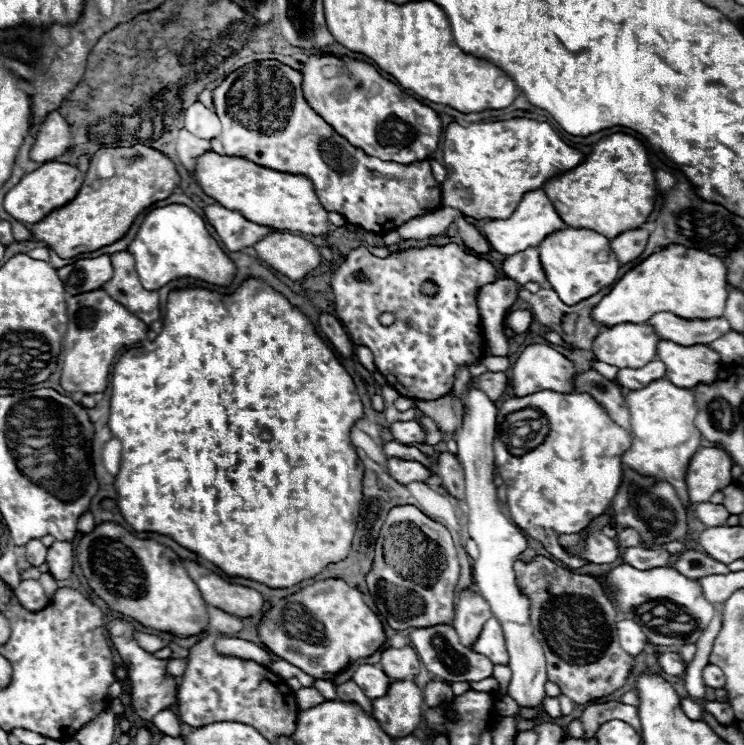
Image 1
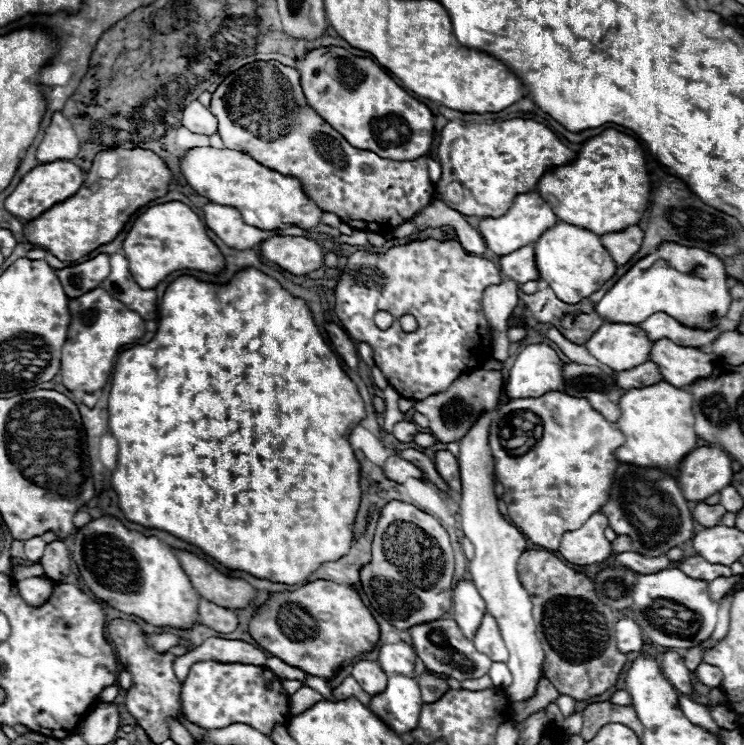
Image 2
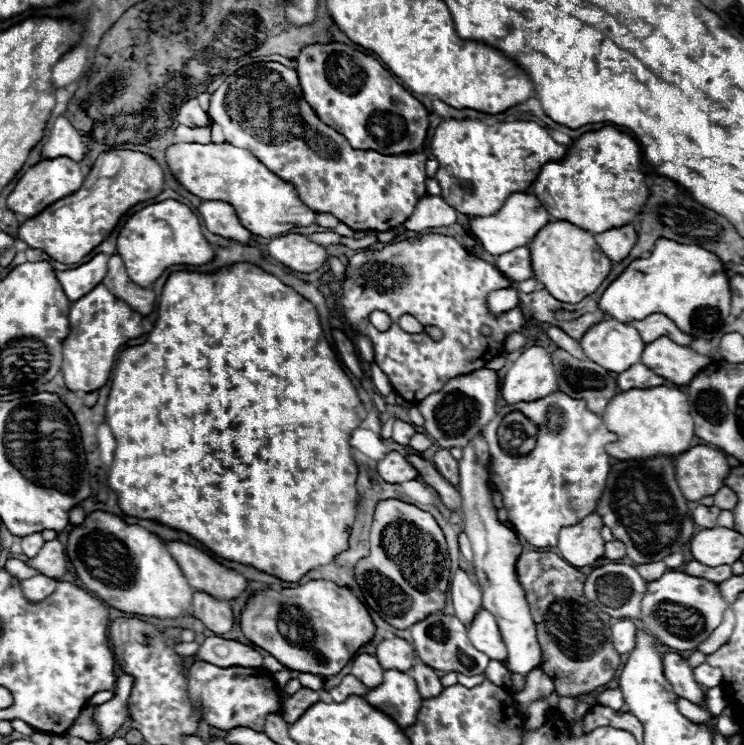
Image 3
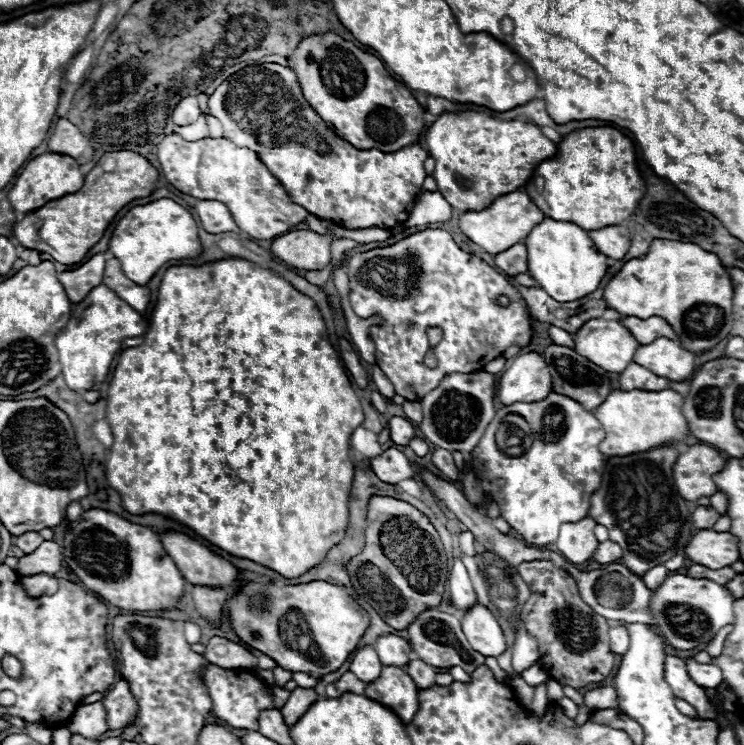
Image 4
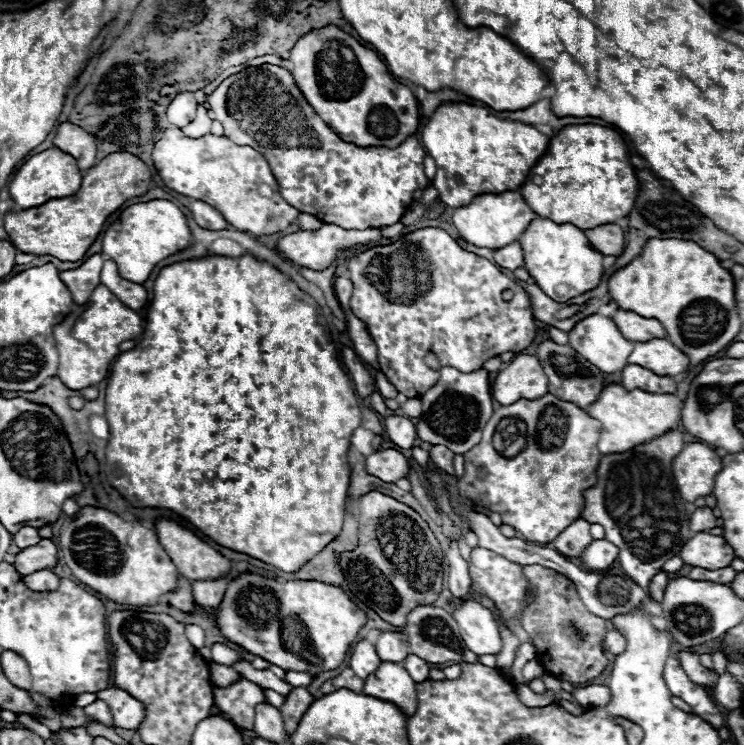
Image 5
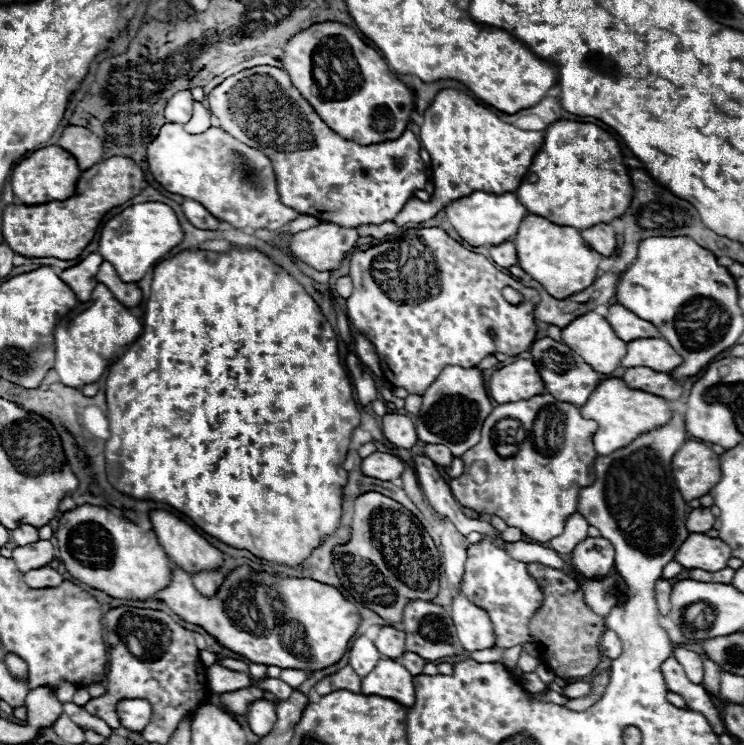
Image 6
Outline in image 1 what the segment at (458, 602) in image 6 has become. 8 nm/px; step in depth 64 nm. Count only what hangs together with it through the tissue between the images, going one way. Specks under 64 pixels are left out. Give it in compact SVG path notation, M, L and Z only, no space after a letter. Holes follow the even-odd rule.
M490 616L474 642L474 650L478 654L488 656L494 664L508 664L508 650L502 628L494 616Z

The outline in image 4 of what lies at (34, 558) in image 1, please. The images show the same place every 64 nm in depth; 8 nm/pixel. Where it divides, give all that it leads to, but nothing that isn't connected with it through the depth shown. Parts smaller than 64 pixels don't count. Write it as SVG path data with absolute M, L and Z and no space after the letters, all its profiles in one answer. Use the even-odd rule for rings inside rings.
M28 530L28 532L24 532L24 534L20 534L20 536L16 538L16 546L18 546L20 550L24 550L26 554L32 552L34 548L38 548L40 542L42 542L42 536L40 536L38 532L34 532L34 530Z

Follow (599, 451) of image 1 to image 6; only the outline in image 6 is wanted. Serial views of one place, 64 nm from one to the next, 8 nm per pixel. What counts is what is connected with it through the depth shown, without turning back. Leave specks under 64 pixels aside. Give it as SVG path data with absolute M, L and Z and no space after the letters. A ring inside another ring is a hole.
M550 394L498 404L482 424L480 442L462 456L462 462L468 466L464 466L462 476L450 480L450 492L464 508L478 514L496 514L508 526L520 528L528 538L548 542L562 532L566 516L576 512L580 488L594 482L590 466L598 456L592 446L592 434L596 428L598 424L594 420L584 420L574 404L560 402ZM530 414L536 414L532 416L534 420L538 418L536 424L534 420L530 422ZM503 418L522 422L524 430L530 434L510 458L498 456L490 440L492 426Z

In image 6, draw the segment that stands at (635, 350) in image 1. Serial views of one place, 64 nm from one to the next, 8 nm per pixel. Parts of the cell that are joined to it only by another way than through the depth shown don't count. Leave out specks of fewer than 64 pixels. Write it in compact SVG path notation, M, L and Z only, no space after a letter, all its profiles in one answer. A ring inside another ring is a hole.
M586 312L562 328L562 342L600 374L610 374L620 366L626 342L620 340L604 316Z

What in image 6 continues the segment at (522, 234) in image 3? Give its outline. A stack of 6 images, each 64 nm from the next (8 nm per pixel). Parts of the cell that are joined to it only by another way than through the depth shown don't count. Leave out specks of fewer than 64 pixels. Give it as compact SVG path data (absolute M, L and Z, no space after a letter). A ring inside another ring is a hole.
M472 192L470 196L452 200L444 206L444 212L454 226L454 230L472 246L494 246L506 240L512 240L516 234L522 218L528 214L526 208L518 202L512 192L506 194L486 194L486 192Z

